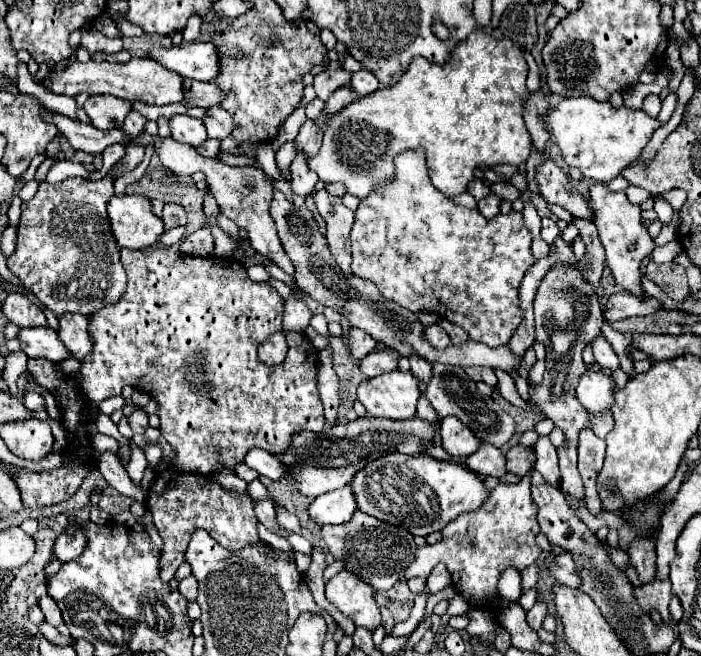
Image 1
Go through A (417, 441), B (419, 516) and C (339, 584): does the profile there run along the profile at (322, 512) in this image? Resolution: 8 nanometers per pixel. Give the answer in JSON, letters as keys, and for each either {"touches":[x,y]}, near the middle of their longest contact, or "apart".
{"A":{"touches":[330,490]},"B":{"touches":[354,496]},"C":"apart"}

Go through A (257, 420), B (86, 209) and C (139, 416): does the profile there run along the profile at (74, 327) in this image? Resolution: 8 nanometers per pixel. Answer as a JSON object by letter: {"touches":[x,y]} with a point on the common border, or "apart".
{"A":{"touches":[89,338]},"B":{"touches":[74,311]},"C":"apart"}

